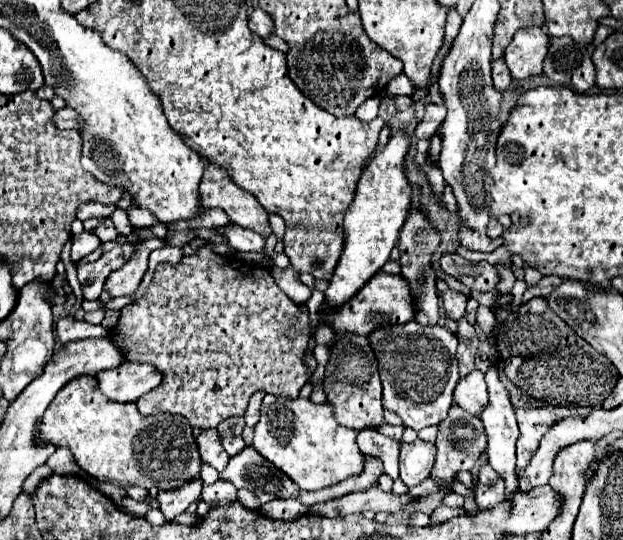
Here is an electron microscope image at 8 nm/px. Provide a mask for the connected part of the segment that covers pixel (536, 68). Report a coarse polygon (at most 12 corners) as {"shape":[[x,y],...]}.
{"shape":[[523,28],[505,48],[515,80],[543,74],[549,36]]}

